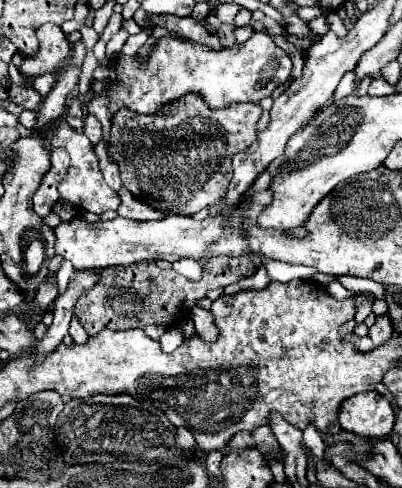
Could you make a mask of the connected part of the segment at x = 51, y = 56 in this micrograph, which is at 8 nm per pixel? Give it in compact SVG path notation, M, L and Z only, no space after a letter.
M44 24L36 30L36 38L40 42L38 52L22 58L22 74L42 76L46 72L56 72L56 68L64 68L68 64L72 56L72 46L60 26Z

